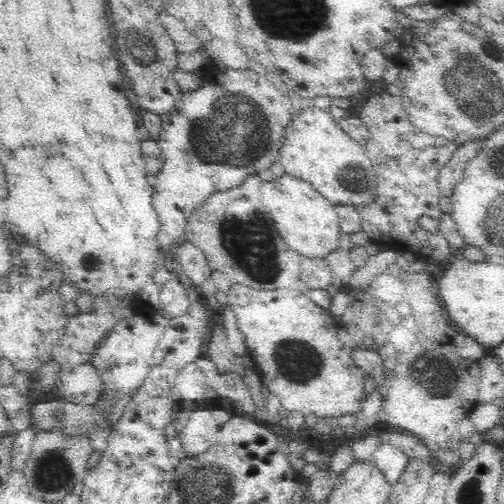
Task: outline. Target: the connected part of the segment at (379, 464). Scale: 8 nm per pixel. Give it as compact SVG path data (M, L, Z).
M384 442L382 446L372 454L372 464L376 466L379 474L393 485L404 473L410 459L391 443Z

